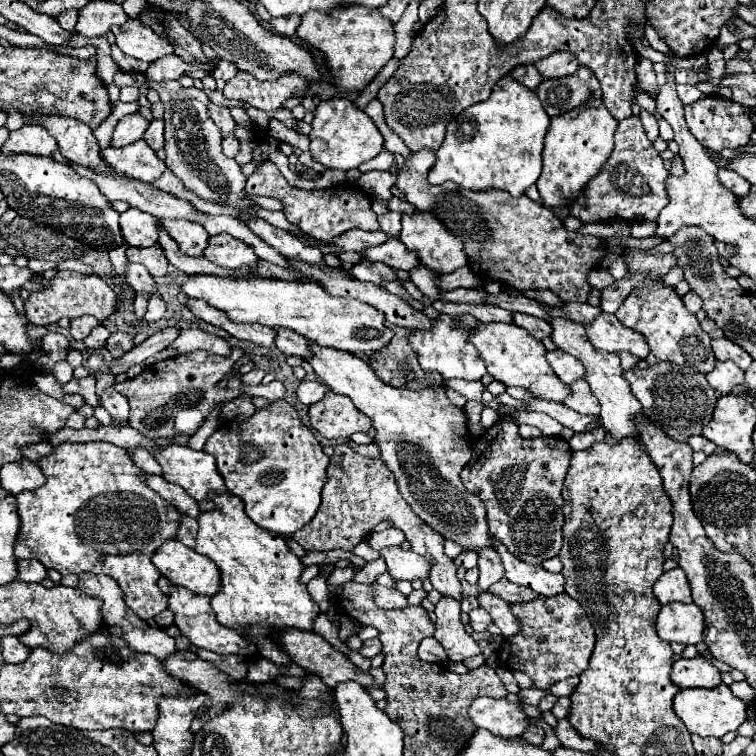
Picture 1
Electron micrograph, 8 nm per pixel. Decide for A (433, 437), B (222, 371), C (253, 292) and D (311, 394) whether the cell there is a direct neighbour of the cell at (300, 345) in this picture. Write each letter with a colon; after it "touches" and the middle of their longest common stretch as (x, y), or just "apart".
A: touches (310, 350)
B: apart
C: touches (294, 332)
D: apart

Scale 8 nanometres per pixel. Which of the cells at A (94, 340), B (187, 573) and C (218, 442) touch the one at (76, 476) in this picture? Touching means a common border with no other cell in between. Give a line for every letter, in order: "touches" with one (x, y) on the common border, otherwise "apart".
A: apart
B: touches (155, 552)
C: apart

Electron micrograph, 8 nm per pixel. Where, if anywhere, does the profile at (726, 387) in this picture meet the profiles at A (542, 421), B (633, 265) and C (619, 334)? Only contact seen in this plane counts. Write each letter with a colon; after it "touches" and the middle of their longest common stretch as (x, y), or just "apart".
A: apart
B: touches (712, 369)
C: apart

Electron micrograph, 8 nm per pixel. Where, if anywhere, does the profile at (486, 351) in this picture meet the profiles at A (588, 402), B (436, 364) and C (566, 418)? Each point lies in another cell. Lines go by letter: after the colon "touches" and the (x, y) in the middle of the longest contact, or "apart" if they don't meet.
A: touches (568, 395)
B: touches (476, 348)
C: touches (549, 400)

